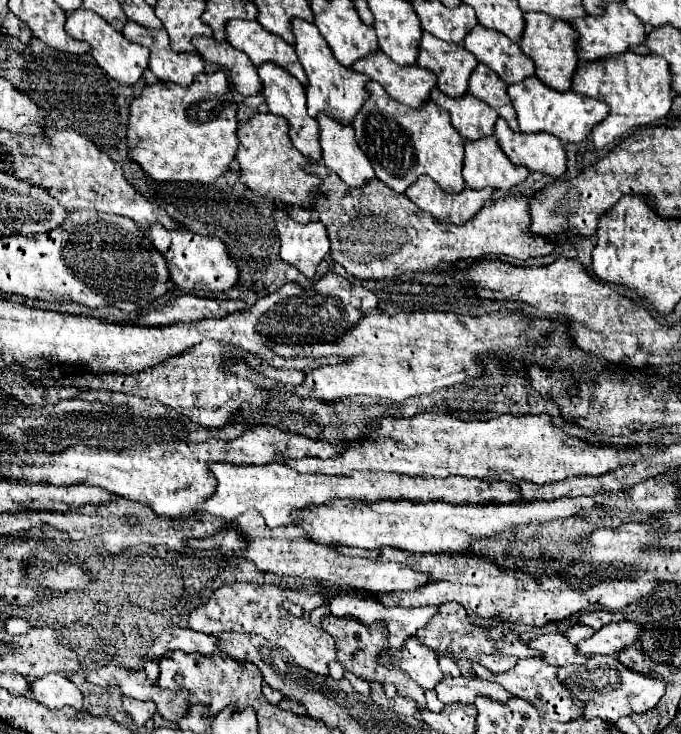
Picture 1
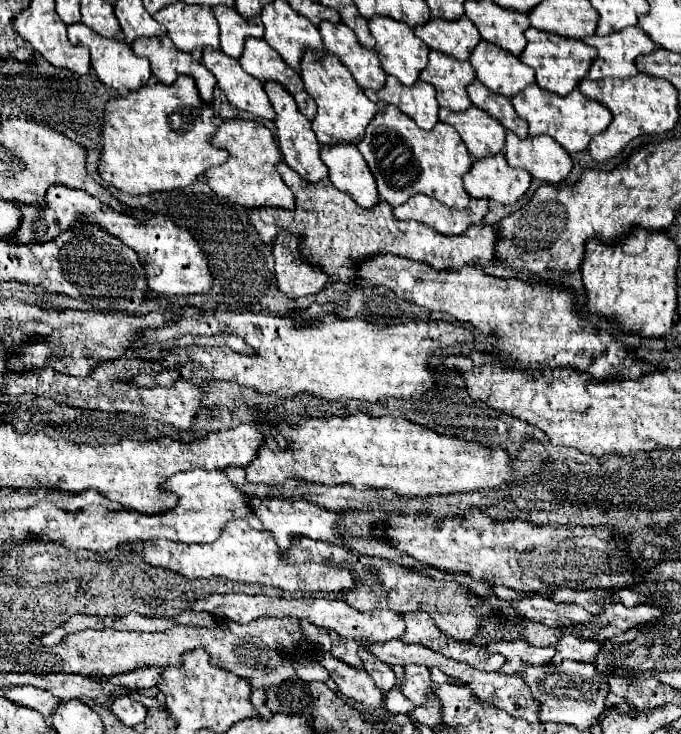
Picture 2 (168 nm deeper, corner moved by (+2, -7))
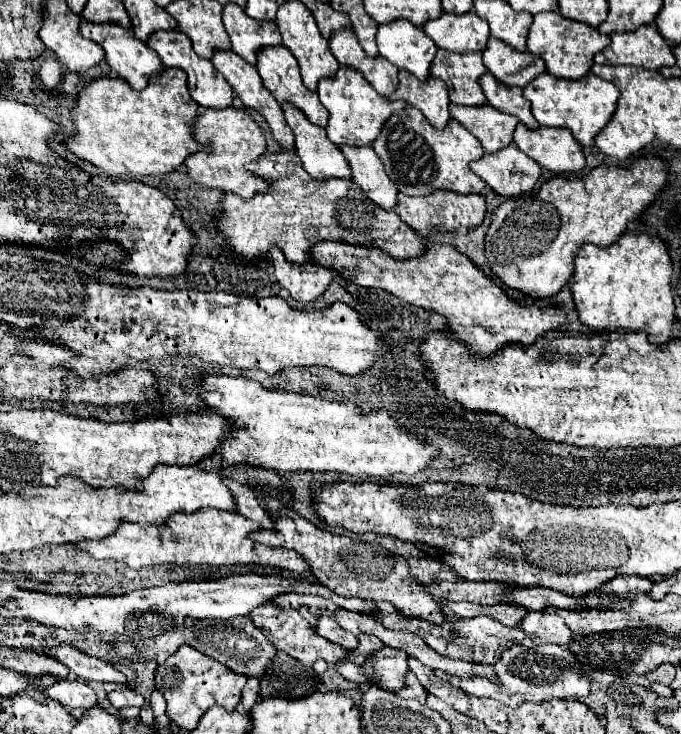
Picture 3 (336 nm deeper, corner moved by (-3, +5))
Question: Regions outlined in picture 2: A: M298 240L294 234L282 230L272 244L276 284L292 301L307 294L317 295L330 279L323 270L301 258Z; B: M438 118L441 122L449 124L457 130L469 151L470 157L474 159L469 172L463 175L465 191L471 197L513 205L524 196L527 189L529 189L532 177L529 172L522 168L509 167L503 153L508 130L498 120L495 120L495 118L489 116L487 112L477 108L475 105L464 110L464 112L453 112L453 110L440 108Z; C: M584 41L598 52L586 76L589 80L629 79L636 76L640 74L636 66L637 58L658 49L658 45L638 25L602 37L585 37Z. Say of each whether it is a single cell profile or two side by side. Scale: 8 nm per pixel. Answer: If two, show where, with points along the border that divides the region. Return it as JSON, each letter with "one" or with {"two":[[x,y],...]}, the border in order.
{"A":"one","B":{"two":[[502,152],[488,155],[474,159]]},"C":"one"}

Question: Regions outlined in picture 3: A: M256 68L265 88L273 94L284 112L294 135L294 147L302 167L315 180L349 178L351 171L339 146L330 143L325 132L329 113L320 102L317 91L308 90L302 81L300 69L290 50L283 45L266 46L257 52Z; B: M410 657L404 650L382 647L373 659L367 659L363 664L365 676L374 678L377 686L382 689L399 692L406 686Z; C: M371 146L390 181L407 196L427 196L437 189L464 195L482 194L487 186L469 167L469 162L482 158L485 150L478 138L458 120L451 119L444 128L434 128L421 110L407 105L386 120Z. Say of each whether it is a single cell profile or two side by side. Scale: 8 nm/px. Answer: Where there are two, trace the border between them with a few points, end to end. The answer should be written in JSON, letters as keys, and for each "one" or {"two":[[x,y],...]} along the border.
{"A":{"two":[[280,104],[284,100],[293,103],[311,121],[324,127]]},"B":"one","C":"one"}

